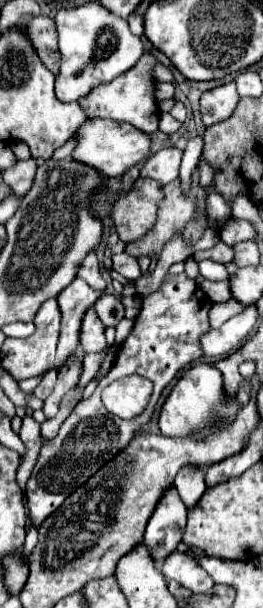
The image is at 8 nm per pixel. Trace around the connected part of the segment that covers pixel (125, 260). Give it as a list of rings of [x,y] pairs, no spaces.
[[[125,252],[113,256],[113,270],[117,270],[121,276],[125,276],[129,280],[137,280],[141,276],[137,258],[133,258],[133,256],[125,254]]]

